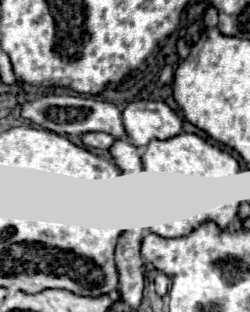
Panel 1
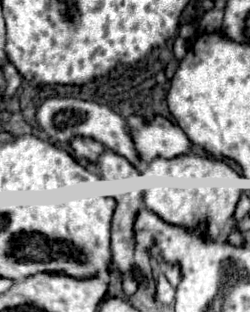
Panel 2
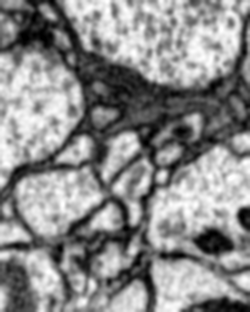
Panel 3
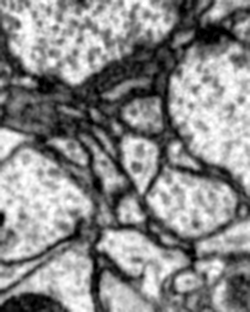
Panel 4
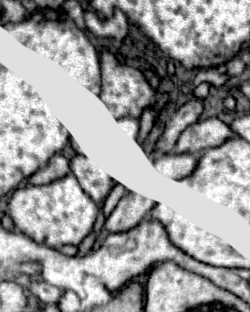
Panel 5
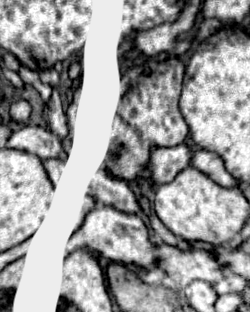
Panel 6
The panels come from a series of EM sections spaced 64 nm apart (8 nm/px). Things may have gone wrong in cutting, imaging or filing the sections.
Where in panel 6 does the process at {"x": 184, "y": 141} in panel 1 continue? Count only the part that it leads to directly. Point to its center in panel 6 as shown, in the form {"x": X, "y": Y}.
{"x": 191, "y": 208}

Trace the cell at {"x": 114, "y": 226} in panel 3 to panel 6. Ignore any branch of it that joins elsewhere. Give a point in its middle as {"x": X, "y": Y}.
{"x": 117, "y": 193}

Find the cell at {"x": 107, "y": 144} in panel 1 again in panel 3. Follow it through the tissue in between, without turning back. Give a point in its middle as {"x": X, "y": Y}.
{"x": 167, "y": 156}

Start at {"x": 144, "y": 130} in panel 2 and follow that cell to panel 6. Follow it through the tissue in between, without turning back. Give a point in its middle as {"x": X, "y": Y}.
{"x": 211, "y": 165}

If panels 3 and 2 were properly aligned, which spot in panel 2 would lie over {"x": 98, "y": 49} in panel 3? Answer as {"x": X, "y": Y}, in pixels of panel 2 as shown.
{"x": 152, "y": 34}

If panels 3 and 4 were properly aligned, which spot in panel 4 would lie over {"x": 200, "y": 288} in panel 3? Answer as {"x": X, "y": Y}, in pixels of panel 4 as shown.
{"x": 49, "y": 285}

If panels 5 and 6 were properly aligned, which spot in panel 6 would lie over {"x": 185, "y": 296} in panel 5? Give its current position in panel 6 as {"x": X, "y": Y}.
{"x": 68, "y": 286}

